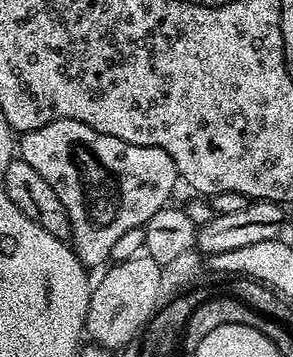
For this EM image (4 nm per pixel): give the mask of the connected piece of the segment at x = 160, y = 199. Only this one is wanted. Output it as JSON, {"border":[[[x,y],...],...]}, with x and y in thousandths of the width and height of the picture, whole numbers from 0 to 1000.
{"border":[[[205,328],[102,373],[68,375],[65,440],[106,457],[106,468],[119,468],[119,479],[174,513],[188,546],[201,546],[201,569],[215,569],[215,591],[229,591],[242,695],[297,748],[345,742],[358,728],[369,734],[392,681],[406,681],[433,647],[491,636],[529,591],[567,583],[590,527],[611,518],[604,471],[570,423],[433,401],[420,389],[392,389],[392,378],[352,378],[297,356],[297,345],[270,345],[256,333]]]}

